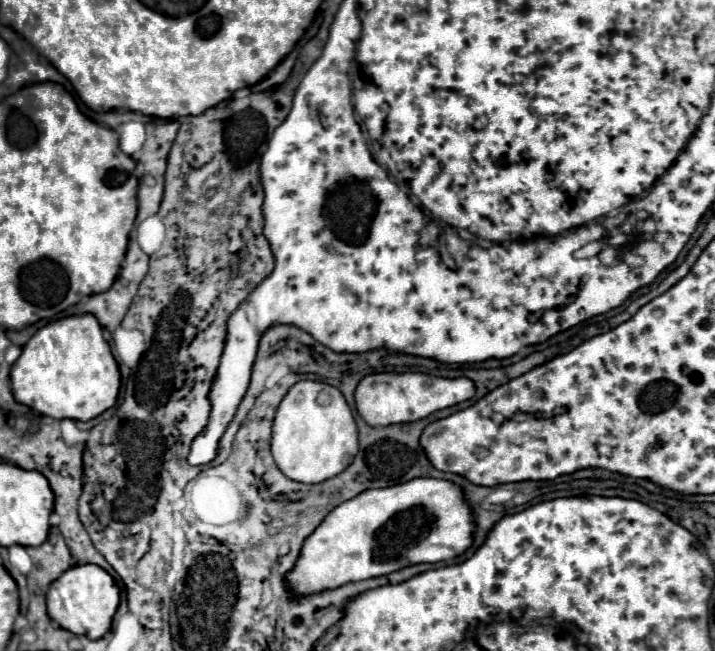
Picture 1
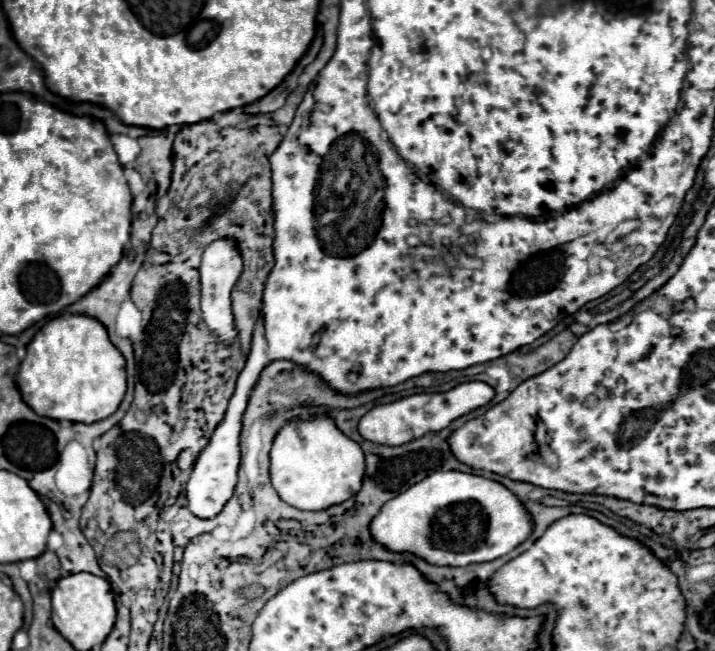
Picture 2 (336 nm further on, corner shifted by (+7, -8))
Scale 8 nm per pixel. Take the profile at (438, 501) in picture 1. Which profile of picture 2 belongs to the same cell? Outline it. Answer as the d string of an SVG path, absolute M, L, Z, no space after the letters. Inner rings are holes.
M434 472L388 500L374 516L372 540L388 552L412 552L436 566L468 566L500 558L532 532L530 514L502 484L464 472Z

